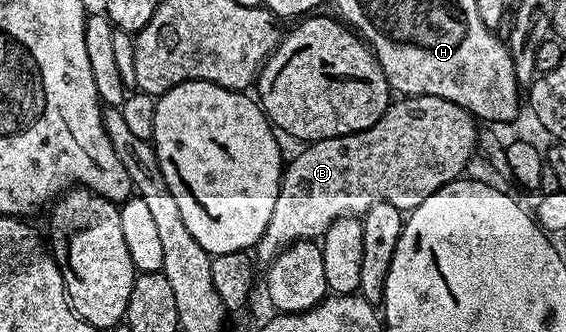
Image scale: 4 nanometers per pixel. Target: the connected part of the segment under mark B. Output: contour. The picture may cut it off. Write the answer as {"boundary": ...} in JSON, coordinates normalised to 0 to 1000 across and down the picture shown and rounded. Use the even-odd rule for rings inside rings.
{"boundary":[[[747,286],[693,304],[680,343],[643,398],[544,431],[537,443],[542,449],[525,461],[516,482],[512,473],[500,509],[482,648],[475,654],[475,681],[468,681],[468,705],[447,750],[449,768],[459,786],[477,789],[527,723],[562,726],[588,669],[648,639],[673,608],[701,620],[714,645],[724,642],[728,627],[744,620],[758,584],[813,539],[827,515],[843,458],[841,395],[837,352],[818,322],[769,286]]]}

